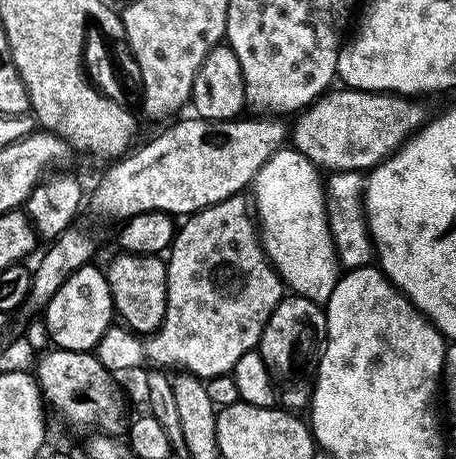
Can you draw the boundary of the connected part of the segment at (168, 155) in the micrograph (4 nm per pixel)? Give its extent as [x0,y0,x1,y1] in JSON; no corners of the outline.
[89,118,289,222]

